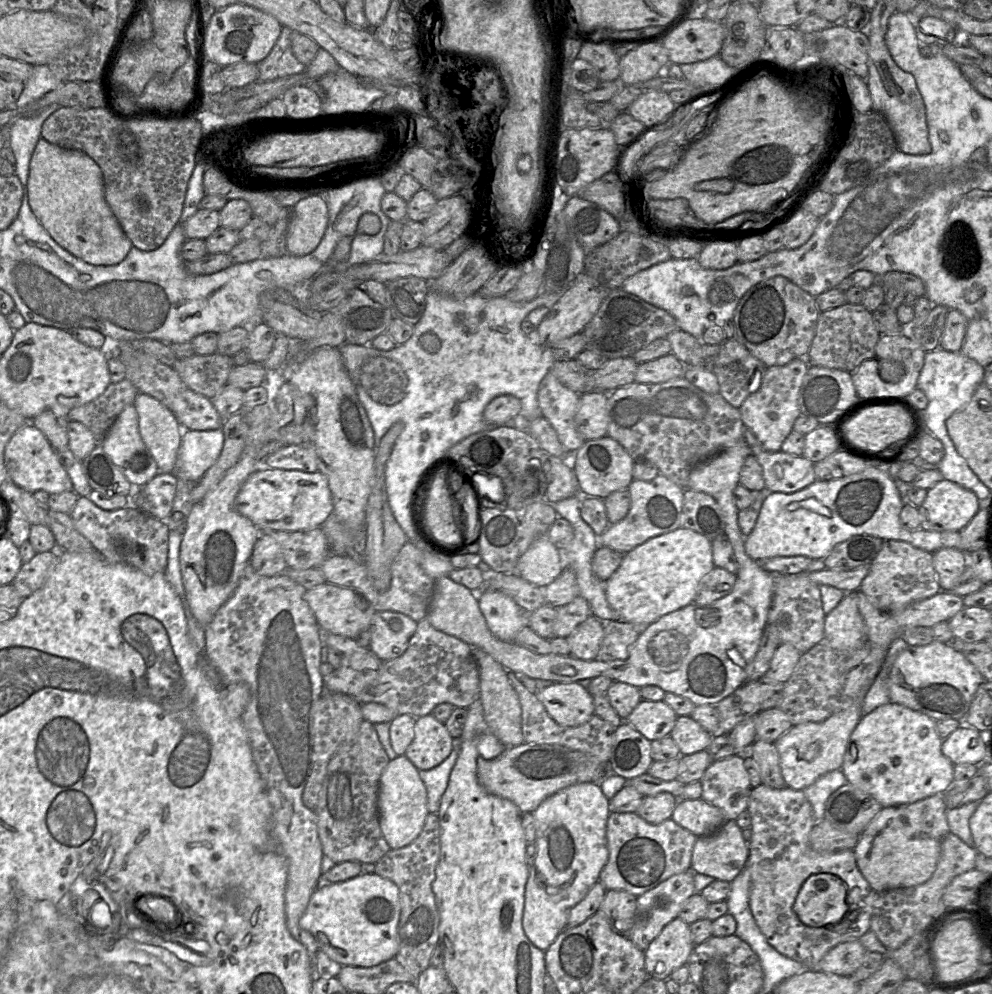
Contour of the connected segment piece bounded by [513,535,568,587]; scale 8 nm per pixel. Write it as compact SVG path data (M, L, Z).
M547 535L534 541L528 550L520 557L513 570L513 575L537 587L545 587L551 584L565 568L568 568L565 557L562 558L560 556L559 550L550 542Z

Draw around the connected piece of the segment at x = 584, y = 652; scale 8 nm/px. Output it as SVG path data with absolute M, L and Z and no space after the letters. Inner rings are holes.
M594 615L589 616L566 638L570 655L581 660L595 660L603 638L602 621Z

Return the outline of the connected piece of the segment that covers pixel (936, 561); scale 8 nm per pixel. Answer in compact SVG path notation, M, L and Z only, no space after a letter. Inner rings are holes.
M941 548L933 553L933 565L941 591L951 591L966 568L966 552Z

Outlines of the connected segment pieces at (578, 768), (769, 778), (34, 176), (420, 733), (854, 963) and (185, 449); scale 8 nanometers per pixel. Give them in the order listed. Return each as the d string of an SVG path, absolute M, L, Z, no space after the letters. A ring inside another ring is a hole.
M522 743L506 749L497 757L486 760L478 758L477 778L489 793L512 801L522 813L533 812L550 795L577 783L600 782L608 773L608 766L595 757L581 751L571 750L560 745Z
M755 740L749 749L749 755L757 764L762 784L775 789L786 786L775 743Z
M40 137L29 165L27 194L36 218L73 256L92 265L115 265L129 253L132 243L104 198L102 171L85 153L59 147Z
M429 714L416 719L415 737L405 756L418 770L430 770L451 754L455 744L445 724Z
M859 940L840 943L822 958L817 969L841 976L851 976L868 951Z
M222 427L215 430L181 429L181 443L172 473L198 481L218 459L224 444Z

